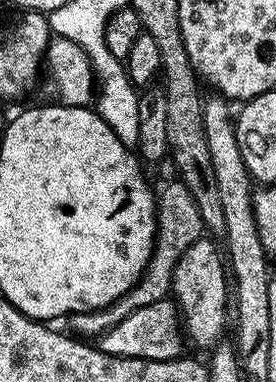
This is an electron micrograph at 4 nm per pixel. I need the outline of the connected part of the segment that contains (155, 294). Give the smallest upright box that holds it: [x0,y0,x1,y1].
[69,181,204,337]

